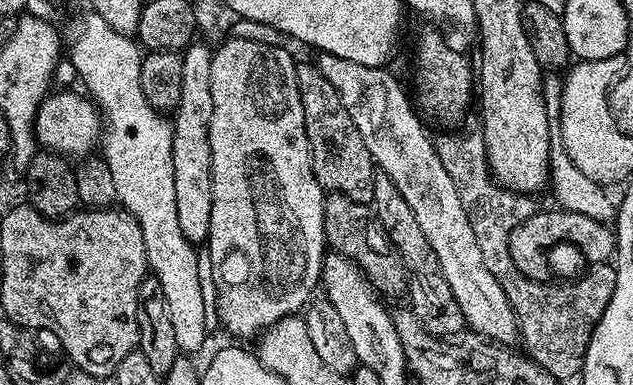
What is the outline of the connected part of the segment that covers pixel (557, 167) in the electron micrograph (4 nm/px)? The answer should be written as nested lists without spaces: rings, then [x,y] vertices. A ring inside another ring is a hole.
[[[547,69],[543,73],[543,96],[547,110],[547,123],[550,124],[550,162],[549,162],[549,183],[555,202],[561,209],[579,212],[590,216],[591,219],[599,222],[611,223],[615,219],[617,207],[615,201],[608,196],[609,191],[601,186],[600,183],[590,180],[588,176],[583,175],[574,162],[570,160],[569,154],[562,144],[561,132],[561,94],[564,87],[563,75],[557,70]]]

